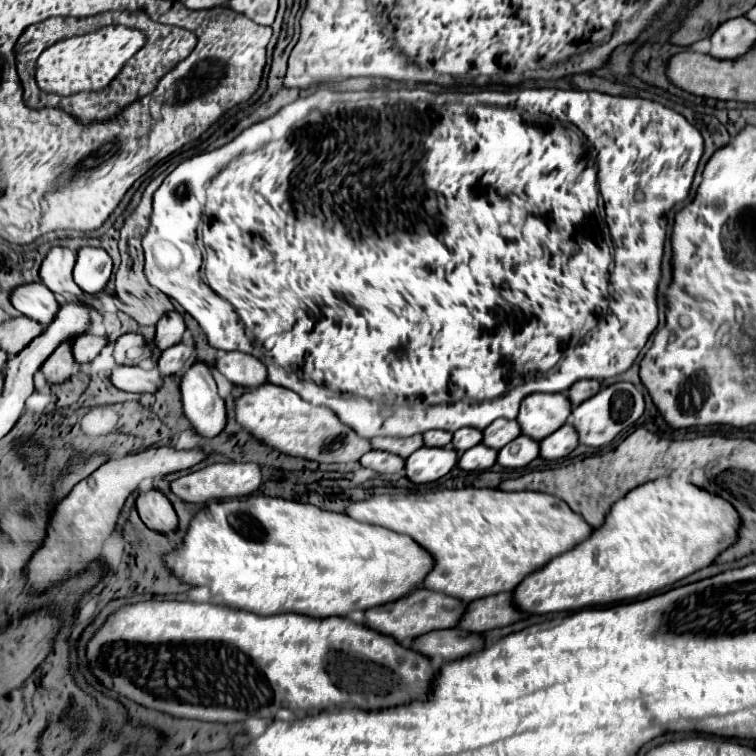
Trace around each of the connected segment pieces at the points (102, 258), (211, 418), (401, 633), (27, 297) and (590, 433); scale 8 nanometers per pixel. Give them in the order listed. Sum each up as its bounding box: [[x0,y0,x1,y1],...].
[[73,246,113,294],[181,364,227,438],[365,588,467,644],[11,282,59,324],[569,382,645,448]]

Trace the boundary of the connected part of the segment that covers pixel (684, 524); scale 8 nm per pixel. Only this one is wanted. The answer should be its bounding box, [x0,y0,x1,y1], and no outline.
[513,476,739,614]

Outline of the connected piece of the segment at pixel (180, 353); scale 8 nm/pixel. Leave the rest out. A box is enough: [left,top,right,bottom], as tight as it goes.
[157,342,195,376]

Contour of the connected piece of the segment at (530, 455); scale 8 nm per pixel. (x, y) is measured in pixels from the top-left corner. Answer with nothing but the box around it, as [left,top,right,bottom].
[497,434,539,468]

